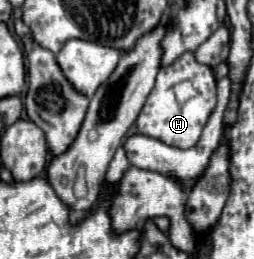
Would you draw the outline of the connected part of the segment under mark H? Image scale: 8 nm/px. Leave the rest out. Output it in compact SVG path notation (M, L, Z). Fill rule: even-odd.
M184 52L172 66L162 68L158 72L156 84L154 84L138 120L136 120L136 128L144 136L162 140L164 144L174 146L174 148L188 150L198 142L198 138L202 134L202 128L208 122L214 108L216 108L216 80L214 80L212 68L208 68L204 64L198 64L194 60L192 52ZM180 82L190 82L196 88L198 96L190 98L184 104L178 104L178 100L174 96L174 86L180 84Z

